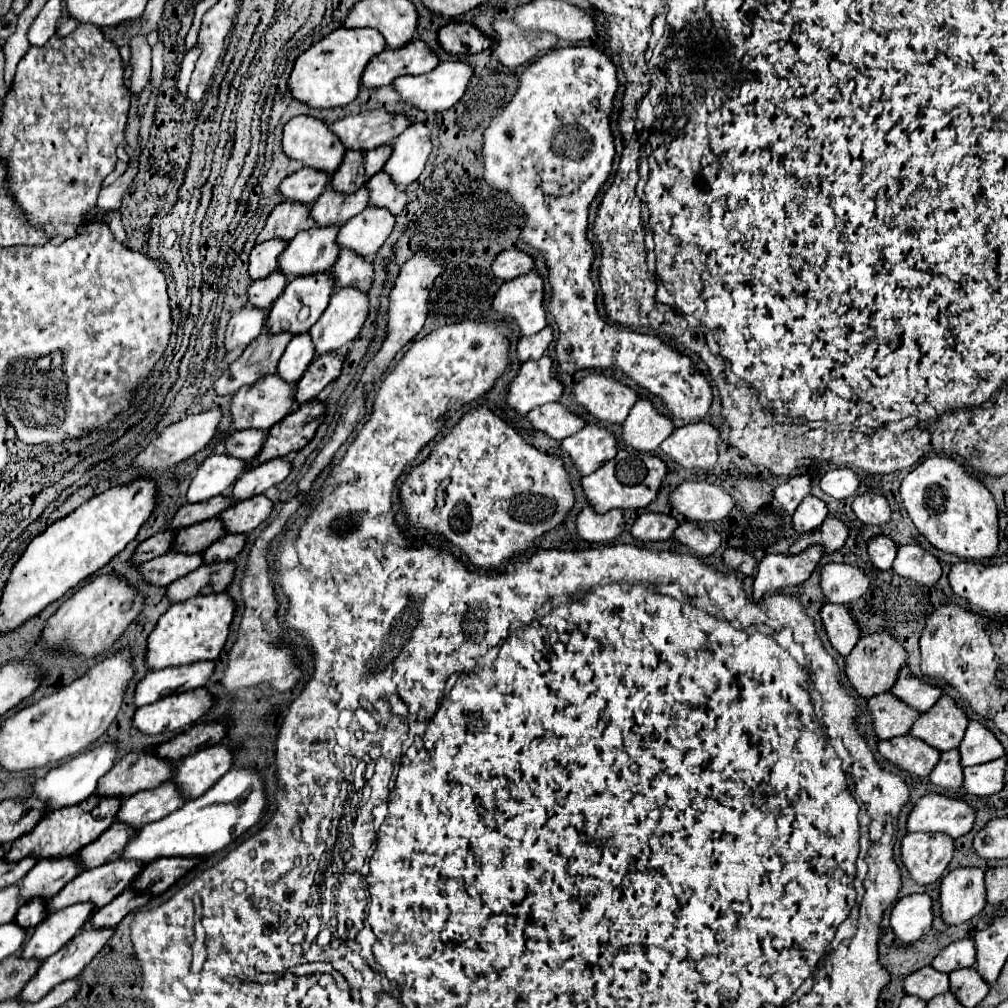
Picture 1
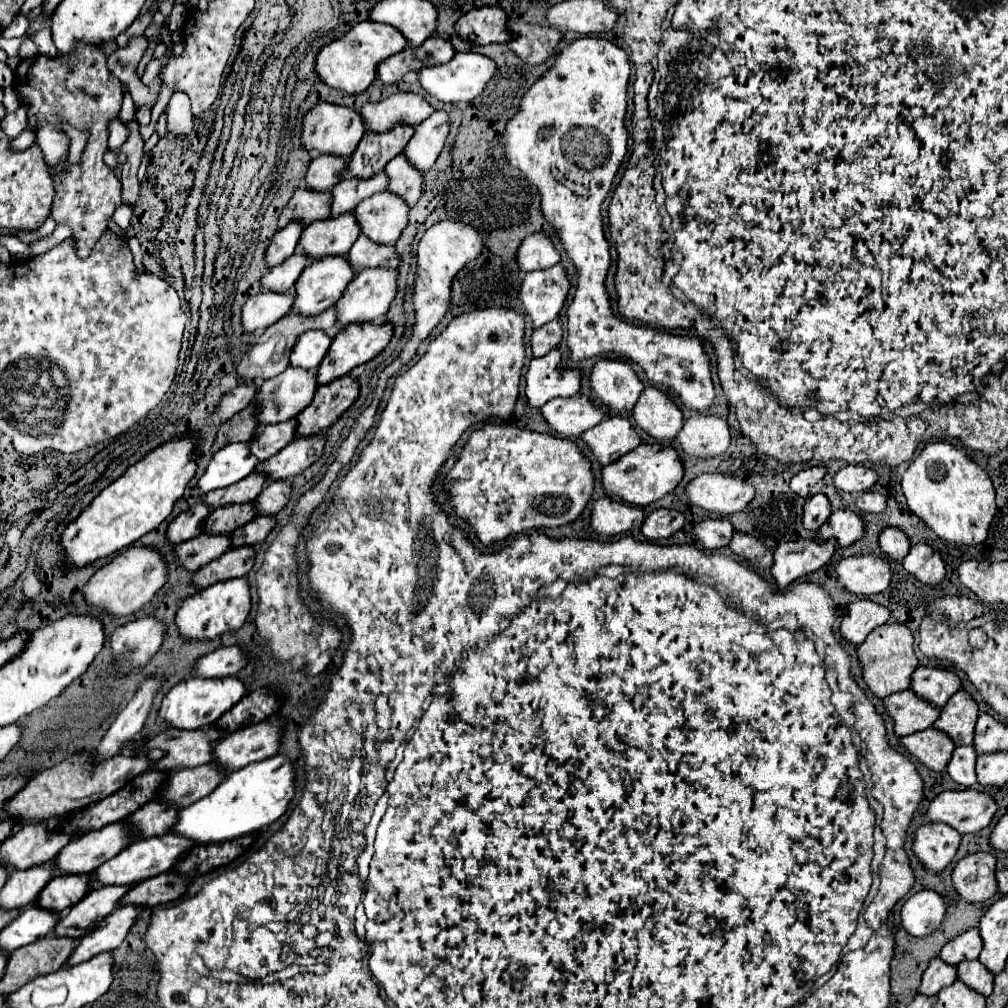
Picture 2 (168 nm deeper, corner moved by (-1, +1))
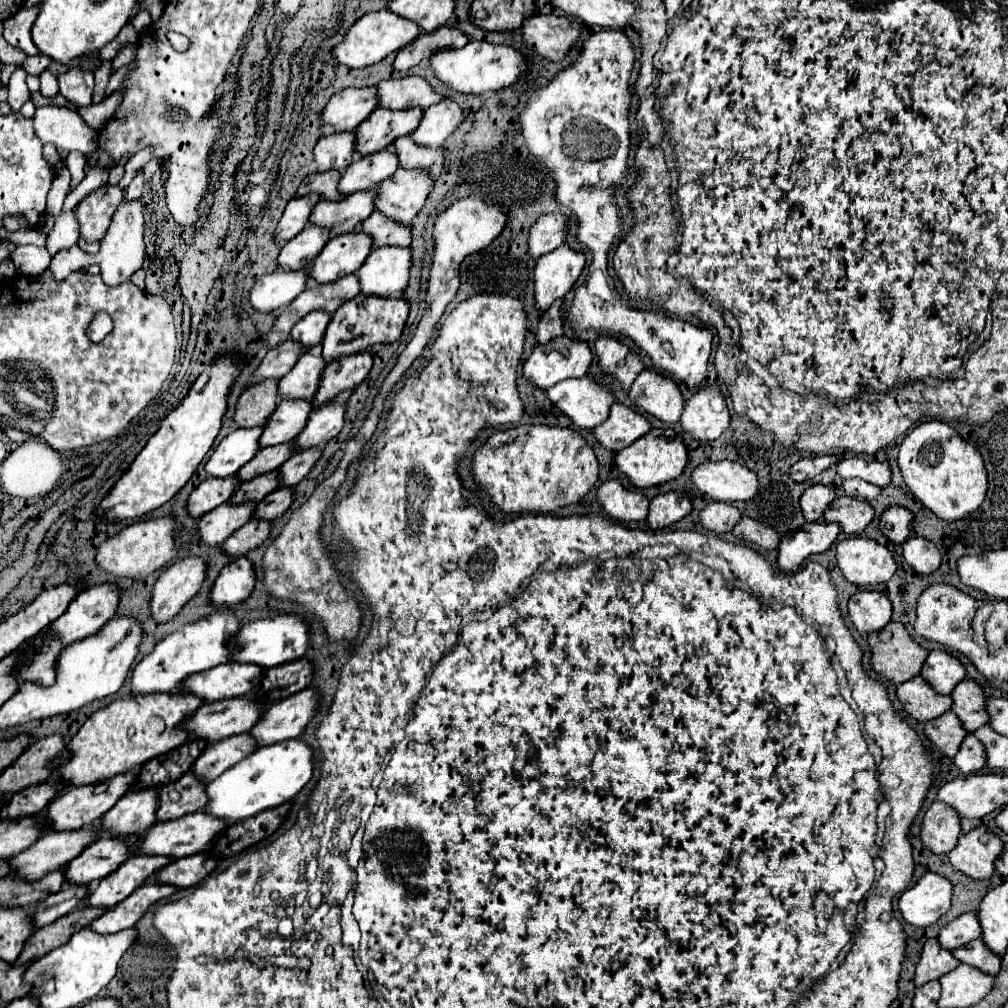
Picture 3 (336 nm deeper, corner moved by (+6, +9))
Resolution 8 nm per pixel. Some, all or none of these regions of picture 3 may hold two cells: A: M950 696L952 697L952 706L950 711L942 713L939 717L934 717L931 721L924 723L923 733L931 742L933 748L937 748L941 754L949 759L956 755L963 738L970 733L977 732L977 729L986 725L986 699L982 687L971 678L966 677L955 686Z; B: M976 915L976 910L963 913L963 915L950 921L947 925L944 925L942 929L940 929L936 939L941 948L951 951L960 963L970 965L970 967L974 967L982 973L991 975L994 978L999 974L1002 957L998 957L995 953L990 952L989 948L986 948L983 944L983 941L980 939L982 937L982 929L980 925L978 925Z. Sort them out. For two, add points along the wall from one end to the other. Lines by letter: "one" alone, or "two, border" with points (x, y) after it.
A: two, border (951, 710), (960, 722), (960, 725), (968, 733)
B: two, border (979, 939), (964, 944), (950, 950)

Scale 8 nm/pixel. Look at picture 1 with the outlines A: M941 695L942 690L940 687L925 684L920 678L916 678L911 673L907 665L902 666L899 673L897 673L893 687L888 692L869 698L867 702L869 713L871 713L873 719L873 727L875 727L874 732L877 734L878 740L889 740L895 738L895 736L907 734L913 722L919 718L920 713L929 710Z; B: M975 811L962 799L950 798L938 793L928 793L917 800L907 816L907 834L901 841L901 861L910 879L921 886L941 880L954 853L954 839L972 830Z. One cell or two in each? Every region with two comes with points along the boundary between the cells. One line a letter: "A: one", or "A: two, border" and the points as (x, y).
A: two, border (888, 692), (904, 703), (920, 712)
B: two, border (908, 833), (915, 831), (940, 832), (954, 838)

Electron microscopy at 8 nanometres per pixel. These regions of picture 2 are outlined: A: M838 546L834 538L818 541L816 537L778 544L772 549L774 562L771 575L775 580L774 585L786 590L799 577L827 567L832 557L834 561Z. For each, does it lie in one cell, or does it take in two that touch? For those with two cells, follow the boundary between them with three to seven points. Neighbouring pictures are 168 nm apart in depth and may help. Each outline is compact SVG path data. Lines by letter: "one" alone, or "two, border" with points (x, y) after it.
A: one

